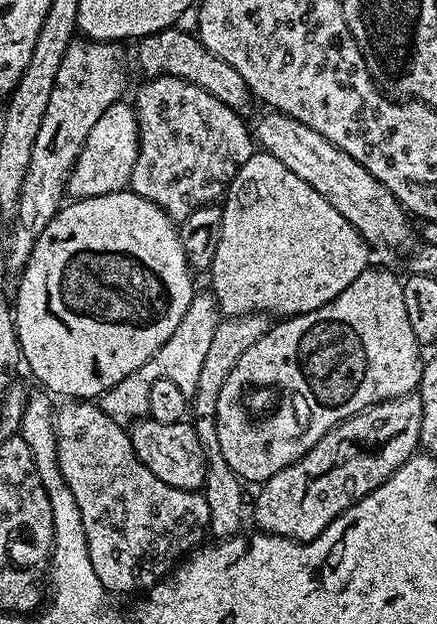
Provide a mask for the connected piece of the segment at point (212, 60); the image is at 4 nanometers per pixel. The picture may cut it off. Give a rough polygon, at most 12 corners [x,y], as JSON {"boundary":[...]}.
{"boundary":[[171,27],[141,38],[134,65],[149,79],[179,77],[246,111],[240,71]]}

